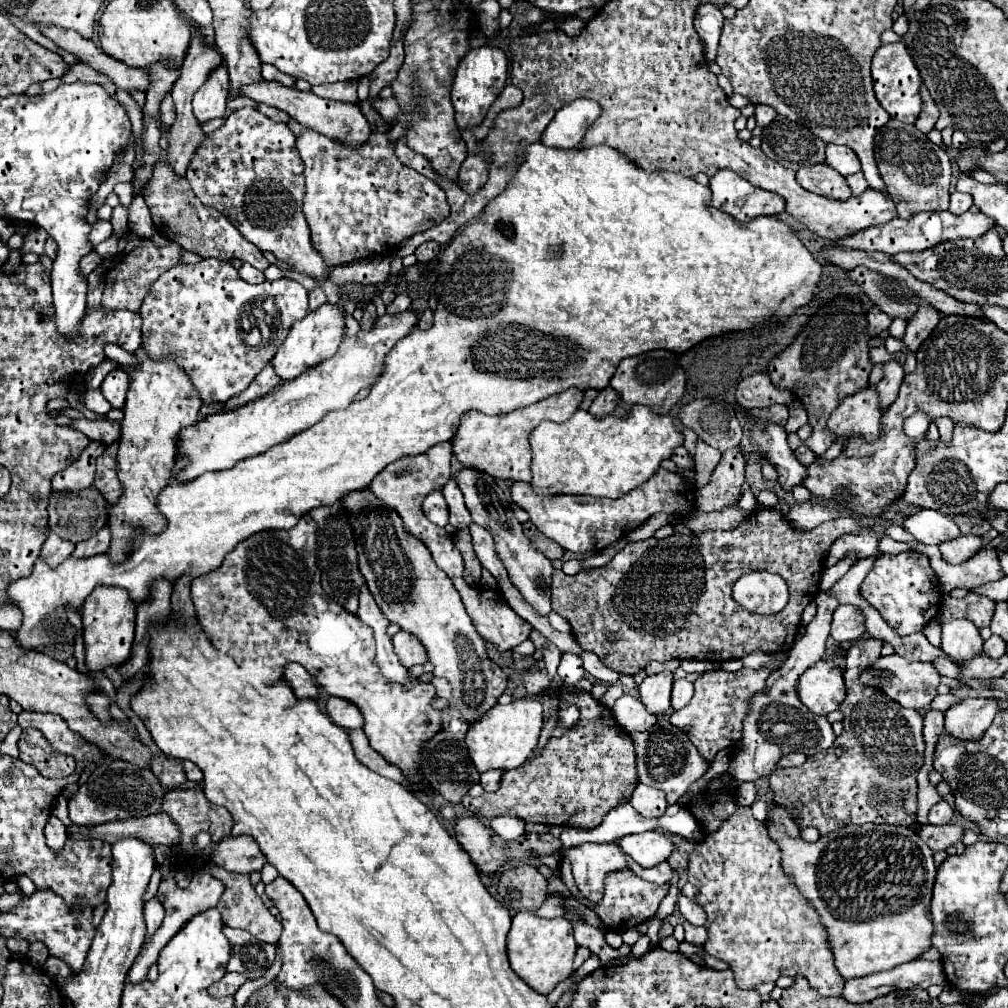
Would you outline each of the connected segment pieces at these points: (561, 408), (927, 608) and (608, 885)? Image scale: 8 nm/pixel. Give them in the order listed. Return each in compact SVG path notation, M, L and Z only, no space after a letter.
M570 387L558 395L546 397L538 403L532 403L522 409L514 409L506 415L484 415L478 411L468 411L462 415L456 435L452 437L454 455L464 467L474 467L480 471L486 471L500 479L512 479L512 481L530 481L530 461L532 461L529 435L544 421L566 421L570 415L580 407L584 399L584 391Z
M916 551L906 553L882 553L874 561L870 573L866 575L862 587L862 597L880 611L882 619L898 633L898 635L910 635L916 631L922 631L922 627L938 615L940 605L940 589L938 589L938 577L930 567L930 561L926 555Z
M630 869L616 871L616 873L606 875L604 897L596 905L590 903L590 907L596 911L596 915L602 919L602 923L606 927L610 927L610 929L614 929L618 933L624 933L626 929L638 927L640 923L652 919L656 915L656 911L658 911L660 901L668 893L668 889L670 889L670 883L666 883L666 885L654 885L654 883L648 883L648 881L642 881Z

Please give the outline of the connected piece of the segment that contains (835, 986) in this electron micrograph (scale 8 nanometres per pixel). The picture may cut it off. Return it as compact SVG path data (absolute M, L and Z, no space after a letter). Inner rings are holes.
M738 807L736 813L730 815L714 835L708 835L704 841L696 843L694 851L690 853L688 881L698 889L696 903L702 905L708 915L704 925L708 929L704 951L730 965L740 989L756 989L758 985L776 981L782 975L802 975L820 995L842 995L844 979L834 967L826 927L810 901L798 891L794 879L782 871L780 847L774 843L774 839L770 839L764 823L754 819L750 807Z

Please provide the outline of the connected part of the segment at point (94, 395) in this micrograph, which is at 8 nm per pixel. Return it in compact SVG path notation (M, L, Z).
M90 389L90 391L86 391L86 395L84 395L84 403L86 403L86 407L90 409L90 411L94 411L96 415L106 415L112 407L110 407L110 403L104 399L104 395L100 393L100 389Z

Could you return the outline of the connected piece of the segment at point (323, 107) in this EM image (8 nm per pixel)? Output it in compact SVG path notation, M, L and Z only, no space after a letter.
M260 79L254 85L240 87L240 95L250 97L250 99L254 99L258 103L278 107L278 109L286 111L292 119L296 119L300 125L316 129L322 135L330 135L332 139L346 141L350 145L360 145L370 135L370 125L368 125L366 117L362 115L362 111L360 111L360 107L356 103L342 103L342 101L322 99L322 97L310 93L310 91L298 91L294 87L286 87L286 85L278 83L278 81L266 81L266 79Z

